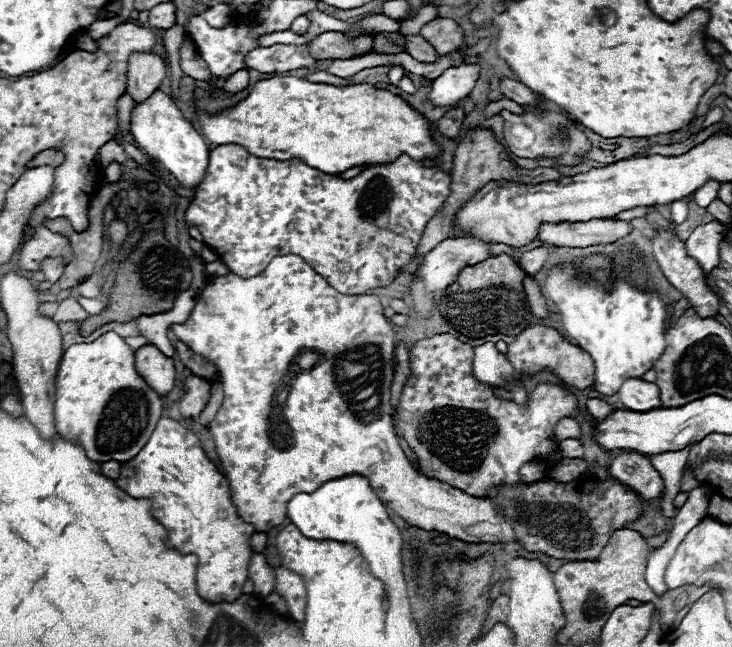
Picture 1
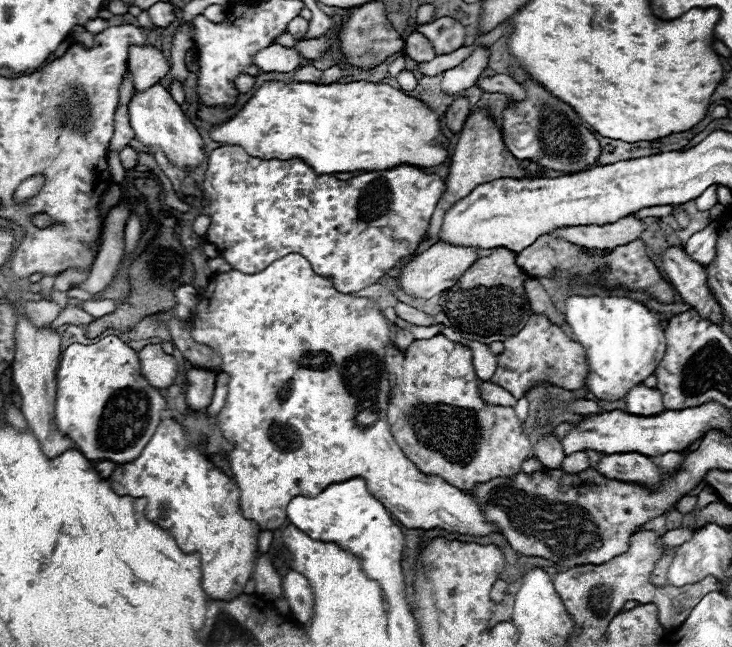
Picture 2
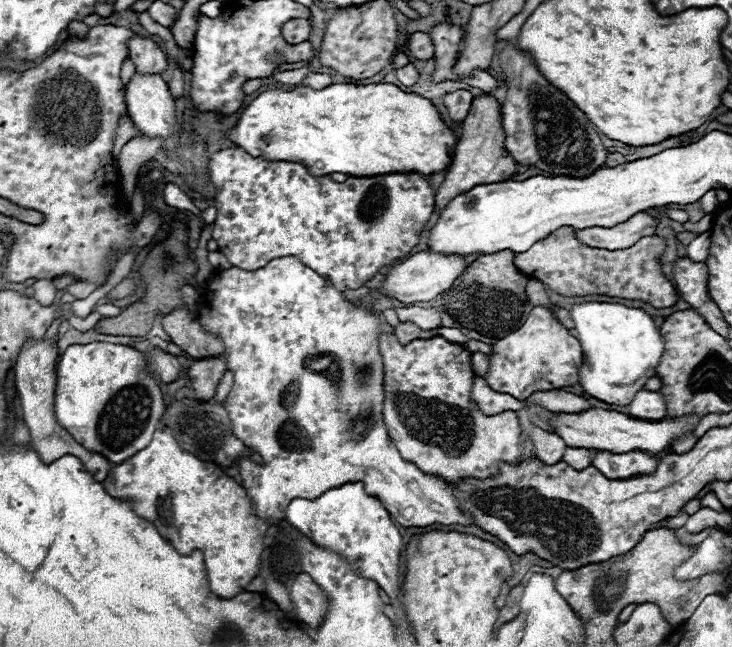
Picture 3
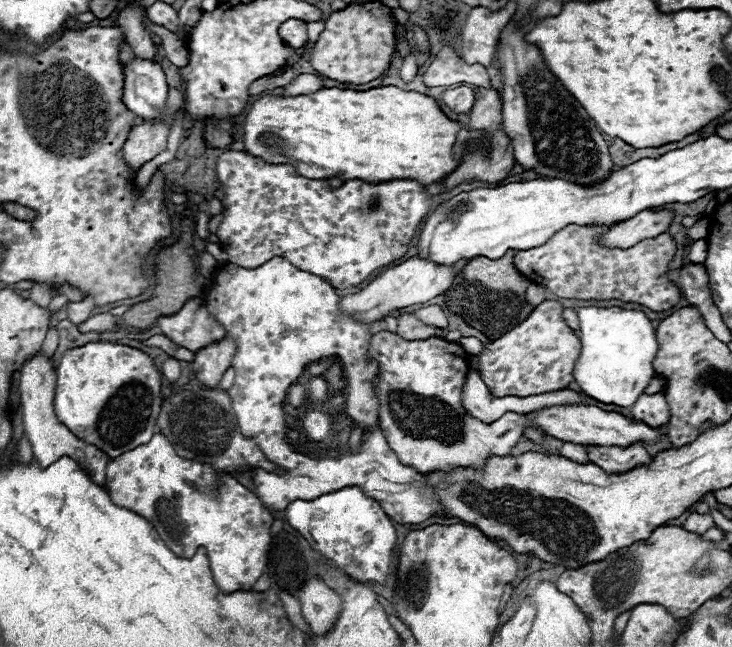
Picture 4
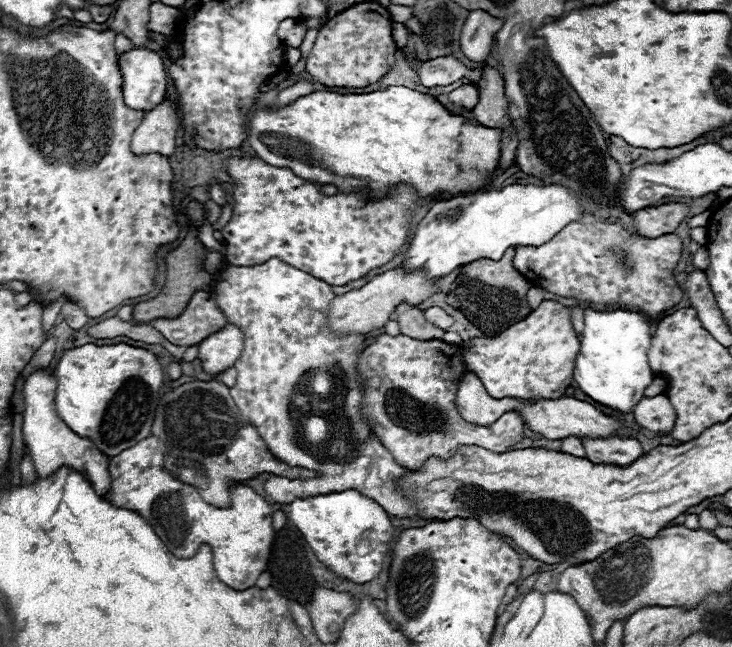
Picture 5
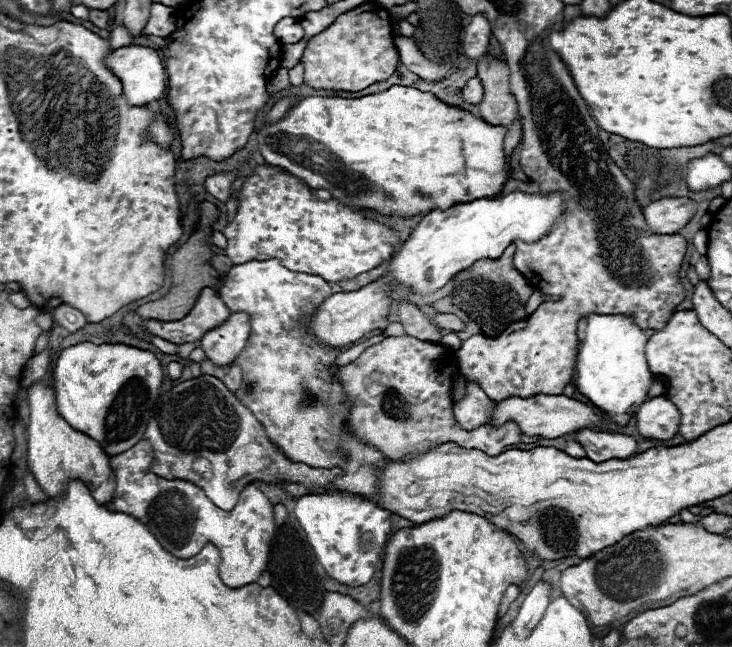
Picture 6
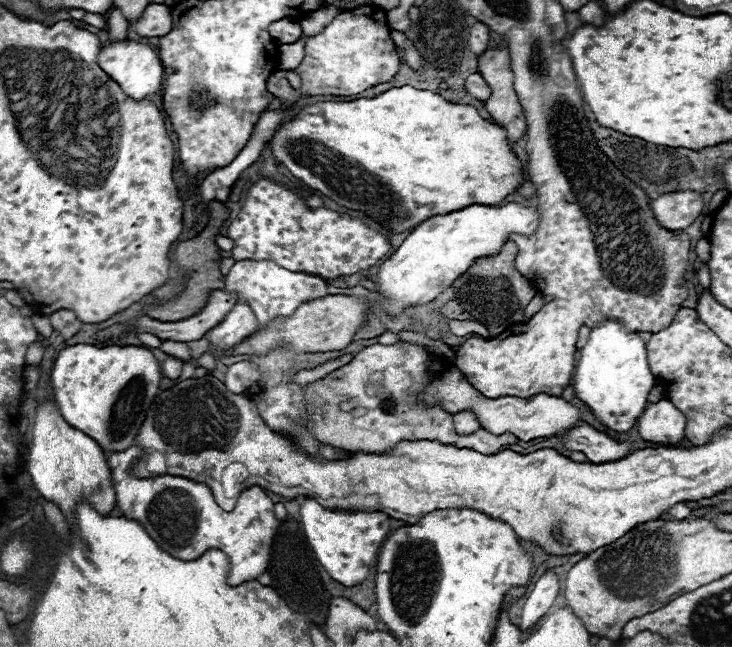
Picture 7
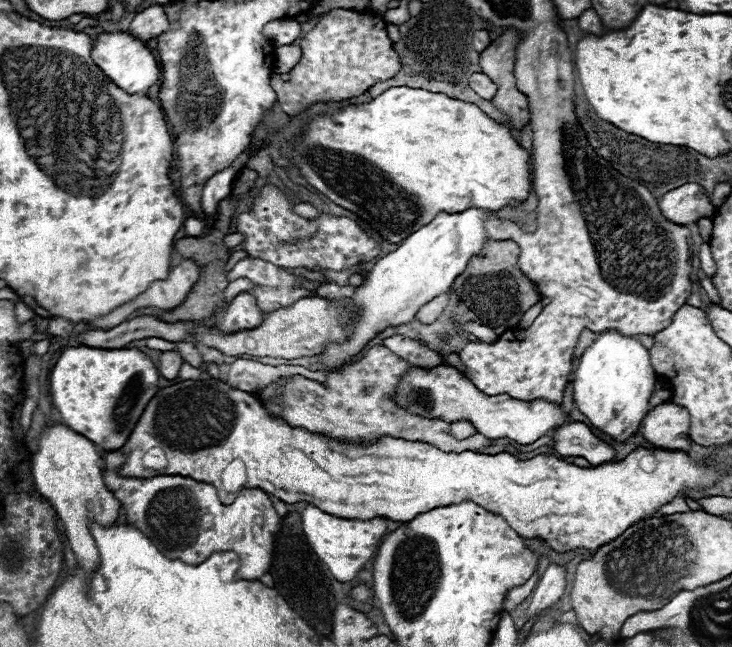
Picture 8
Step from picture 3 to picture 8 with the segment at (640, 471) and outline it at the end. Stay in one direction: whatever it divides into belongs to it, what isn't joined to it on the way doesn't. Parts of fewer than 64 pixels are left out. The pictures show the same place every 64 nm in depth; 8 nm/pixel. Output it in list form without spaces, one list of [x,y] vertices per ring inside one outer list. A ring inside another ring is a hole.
[[[572,422],[554,430],[554,450],[560,456],[584,456],[592,466],[610,462],[616,450],[600,440],[584,422]]]

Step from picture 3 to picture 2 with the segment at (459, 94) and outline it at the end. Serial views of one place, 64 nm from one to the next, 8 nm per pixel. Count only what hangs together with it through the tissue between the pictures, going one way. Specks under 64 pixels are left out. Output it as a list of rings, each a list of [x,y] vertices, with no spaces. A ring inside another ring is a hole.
[[[458,96],[458,98],[454,100],[454,104],[446,110],[444,122],[446,122],[446,126],[456,134],[456,132],[462,130],[462,126],[464,126],[464,122],[466,122],[468,114],[470,114],[470,104],[468,104],[468,100],[466,100],[464,96]]]

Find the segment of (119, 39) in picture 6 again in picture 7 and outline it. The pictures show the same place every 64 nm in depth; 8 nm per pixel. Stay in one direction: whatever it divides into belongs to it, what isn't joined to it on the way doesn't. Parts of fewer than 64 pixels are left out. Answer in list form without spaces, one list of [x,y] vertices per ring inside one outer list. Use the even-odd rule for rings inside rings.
[[[114,10],[108,18],[108,32],[110,32],[110,42],[128,40],[128,22],[118,10]]]

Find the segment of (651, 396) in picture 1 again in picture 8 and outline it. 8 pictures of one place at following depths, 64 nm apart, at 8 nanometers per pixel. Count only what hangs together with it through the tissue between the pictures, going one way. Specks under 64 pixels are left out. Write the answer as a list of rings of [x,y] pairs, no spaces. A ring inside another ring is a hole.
[[[662,402],[642,420],[642,436],[664,450],[690,450],[690,414],[672,402]]]

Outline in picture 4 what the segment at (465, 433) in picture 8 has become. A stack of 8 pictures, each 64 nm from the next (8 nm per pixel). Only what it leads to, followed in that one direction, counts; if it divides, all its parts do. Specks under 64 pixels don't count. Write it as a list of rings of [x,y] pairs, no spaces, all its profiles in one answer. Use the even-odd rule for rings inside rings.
[[[476,370],[468,372],[466,388],[462,392],[462,404],[464,408],[480,418],[482,422],[494,422],[506,412],[518,412],[518,414],[528,414],[532,410],[540,410],[546,406],[564,406],[564,404],[582,404],[578,392],[574,390],[556,390],[556,392],[546,392],[546,394],[536,394],[528,398],[516,398],[516,396],[502,396],[496,398],[490,394],[488,386],[480,378]]]

